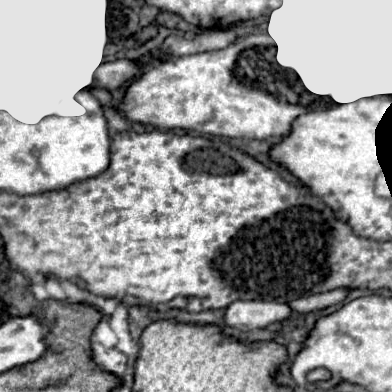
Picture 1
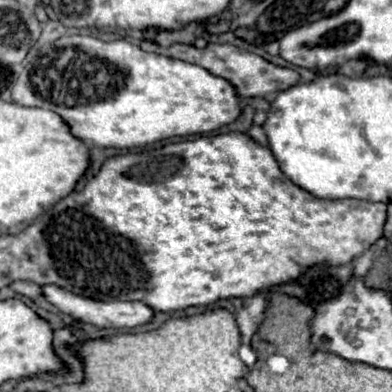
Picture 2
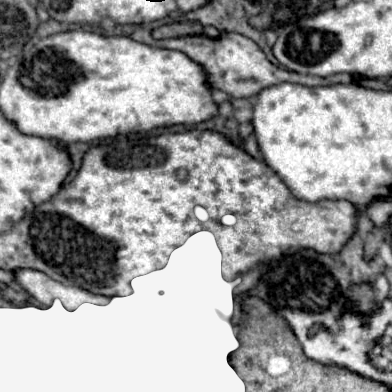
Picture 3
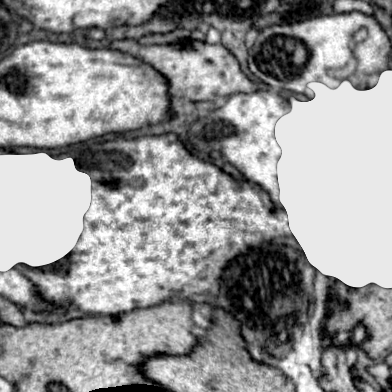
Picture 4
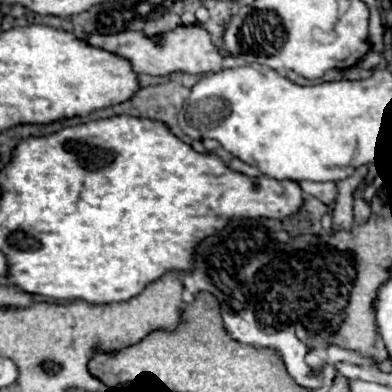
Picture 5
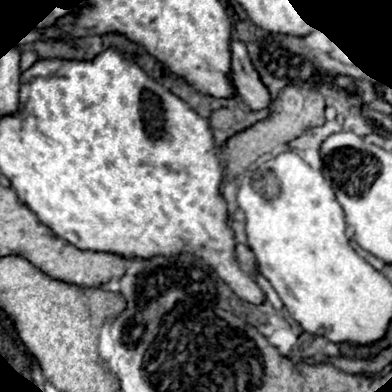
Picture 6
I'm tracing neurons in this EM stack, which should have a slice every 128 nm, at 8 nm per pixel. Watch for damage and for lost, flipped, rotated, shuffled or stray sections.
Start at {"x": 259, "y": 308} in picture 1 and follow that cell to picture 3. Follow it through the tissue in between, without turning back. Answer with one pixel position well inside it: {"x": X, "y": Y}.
{"x": 71, "y": 301}

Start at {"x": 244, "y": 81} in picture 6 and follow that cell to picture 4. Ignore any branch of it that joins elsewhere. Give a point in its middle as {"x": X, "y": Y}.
{"x": 196, "y": 70}

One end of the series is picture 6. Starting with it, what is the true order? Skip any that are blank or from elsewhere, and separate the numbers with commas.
6, 5, 4, 3, 2, 1

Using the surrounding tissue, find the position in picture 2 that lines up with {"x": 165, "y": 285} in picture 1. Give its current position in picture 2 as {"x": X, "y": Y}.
{"x": 229, "y": 283}

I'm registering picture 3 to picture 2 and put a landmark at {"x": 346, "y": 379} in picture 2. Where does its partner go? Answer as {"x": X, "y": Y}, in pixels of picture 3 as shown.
{"x": 354, "y": 386}

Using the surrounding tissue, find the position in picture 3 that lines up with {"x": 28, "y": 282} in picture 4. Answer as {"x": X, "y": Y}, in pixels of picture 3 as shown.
{"x": 48, "y": 279}

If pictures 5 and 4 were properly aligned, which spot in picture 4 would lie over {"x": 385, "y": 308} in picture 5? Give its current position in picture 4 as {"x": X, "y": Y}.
{"x": 379, "y": 340}

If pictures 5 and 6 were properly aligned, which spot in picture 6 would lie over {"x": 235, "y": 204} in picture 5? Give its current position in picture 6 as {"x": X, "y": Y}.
{"x": 222, "y": 271}

